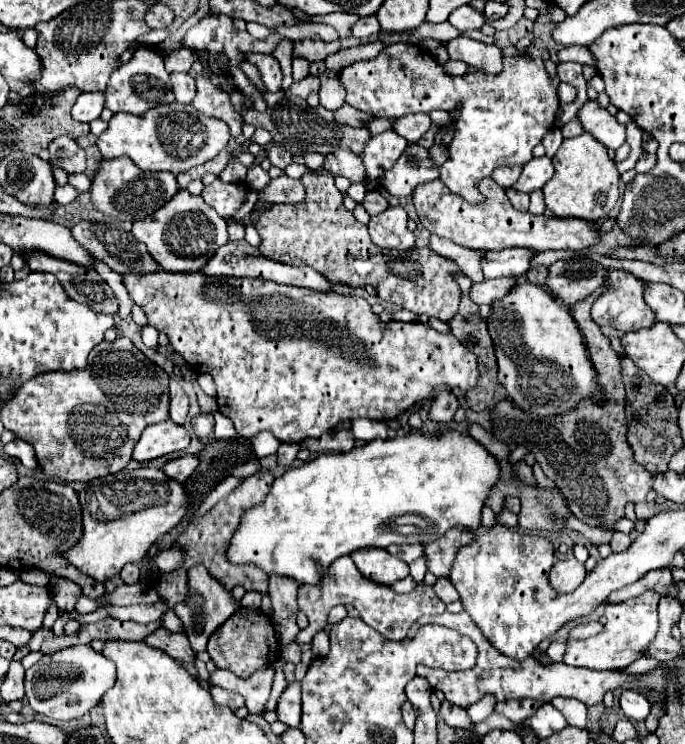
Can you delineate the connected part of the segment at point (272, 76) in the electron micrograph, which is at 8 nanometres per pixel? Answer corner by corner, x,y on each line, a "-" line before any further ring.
247,55
247,59
259,67
261,79
263,79
267,91
277,91
281,87
283,73
281,73
279,61
273,55

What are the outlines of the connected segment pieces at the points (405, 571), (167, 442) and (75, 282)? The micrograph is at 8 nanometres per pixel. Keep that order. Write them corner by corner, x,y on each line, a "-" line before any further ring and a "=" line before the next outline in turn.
361,549
351,555
357,569
371,581
393,585
409,575
409,565
385,549
=
171,419
161,421
157,425
145,427
141,439
137,441
133,449
135,461
151,461
157,457
163,457
173,451
183,451
189,447
189,433
185,427
173,423
=
25,253
29,259
31,271
43,271
53,273
57,281
65,287
67,295
79,303
83,303
83,297
87,299
87,305
95,311
101,311
105,315
115,315
119,309
117,299
111,299
113,291
109,285
99,277
95,269
79,267
61,259
53,259
43,253

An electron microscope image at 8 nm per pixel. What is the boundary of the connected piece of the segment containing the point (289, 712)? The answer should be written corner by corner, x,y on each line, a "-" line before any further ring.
293,681
281,695
277,703
279,721
289,727
299,727
301,721
301,683

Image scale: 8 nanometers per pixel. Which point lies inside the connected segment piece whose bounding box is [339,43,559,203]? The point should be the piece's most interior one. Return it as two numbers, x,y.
504,116

